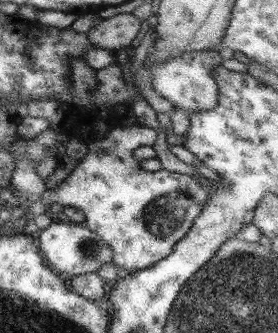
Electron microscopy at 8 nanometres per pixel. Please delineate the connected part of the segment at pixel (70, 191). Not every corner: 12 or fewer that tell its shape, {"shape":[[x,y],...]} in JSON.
{"shape":[[113,125],[37,199],[82,210],[113,265],[170,253],[209,196],[142,170],[156,132]]}

